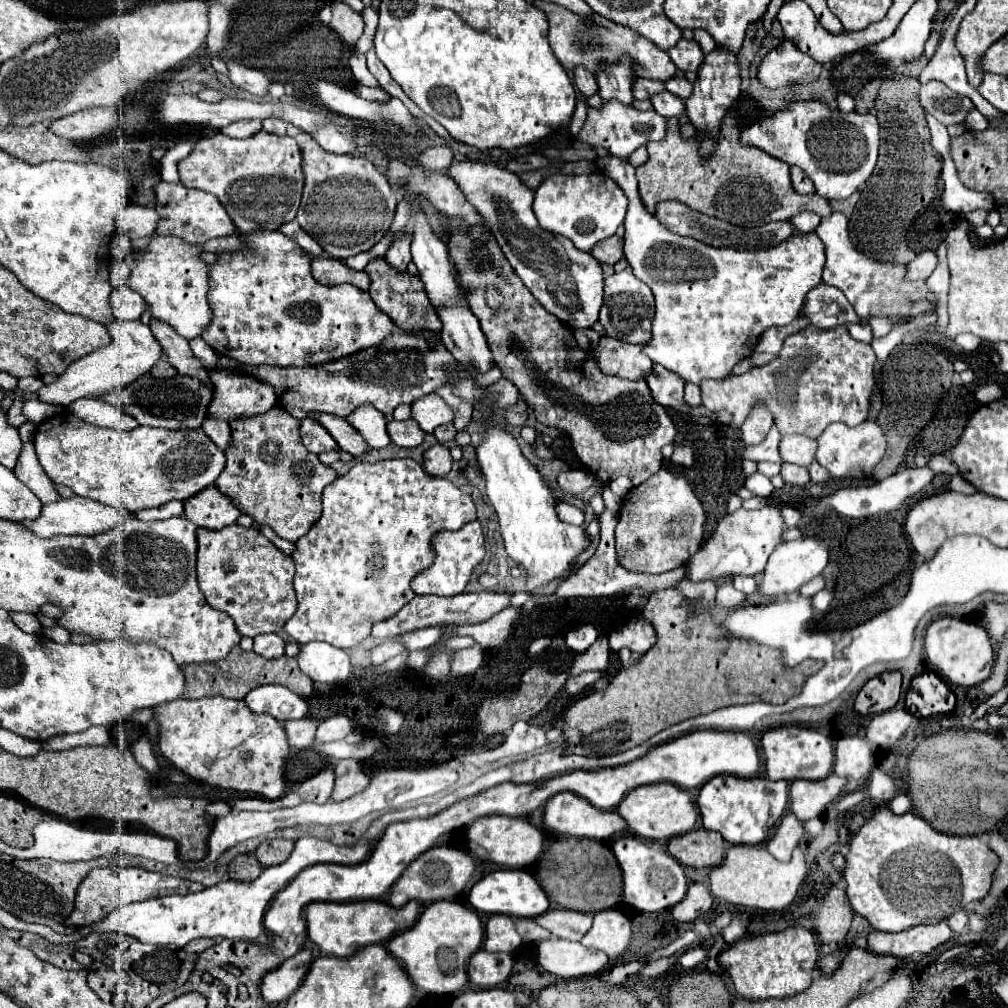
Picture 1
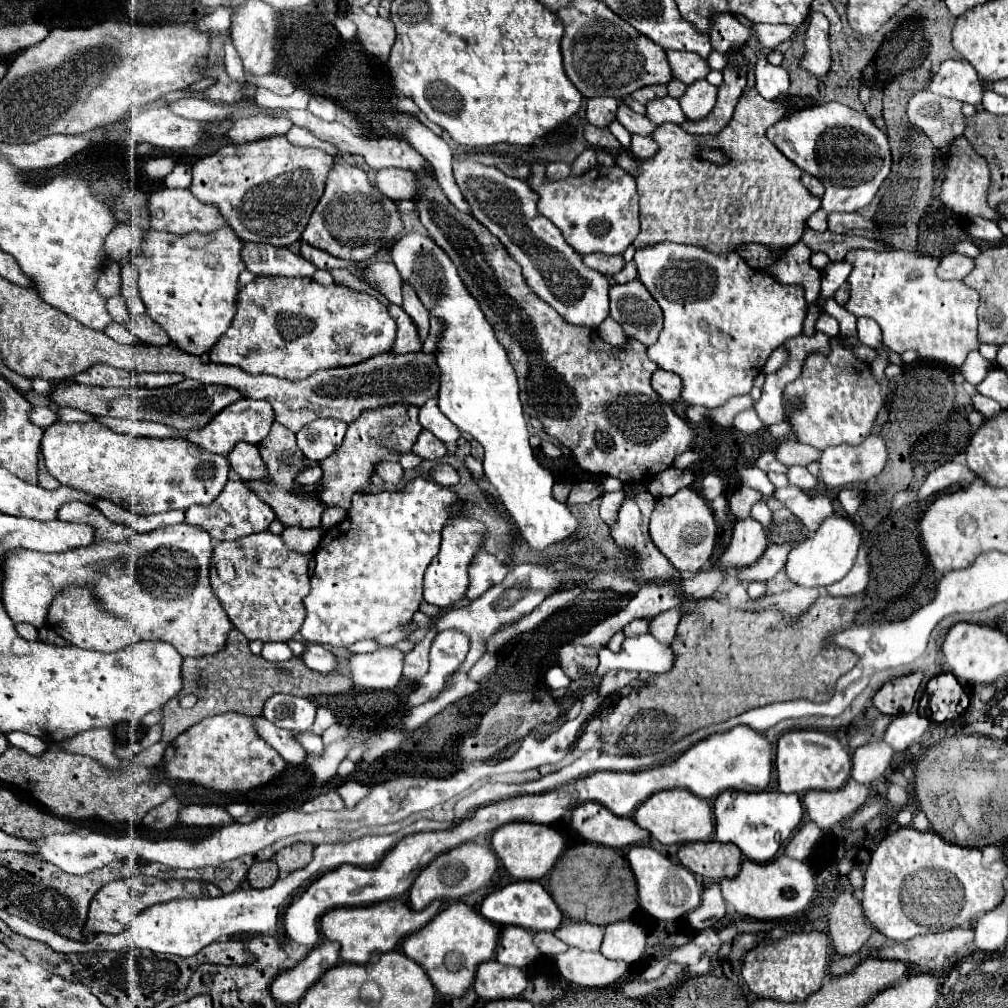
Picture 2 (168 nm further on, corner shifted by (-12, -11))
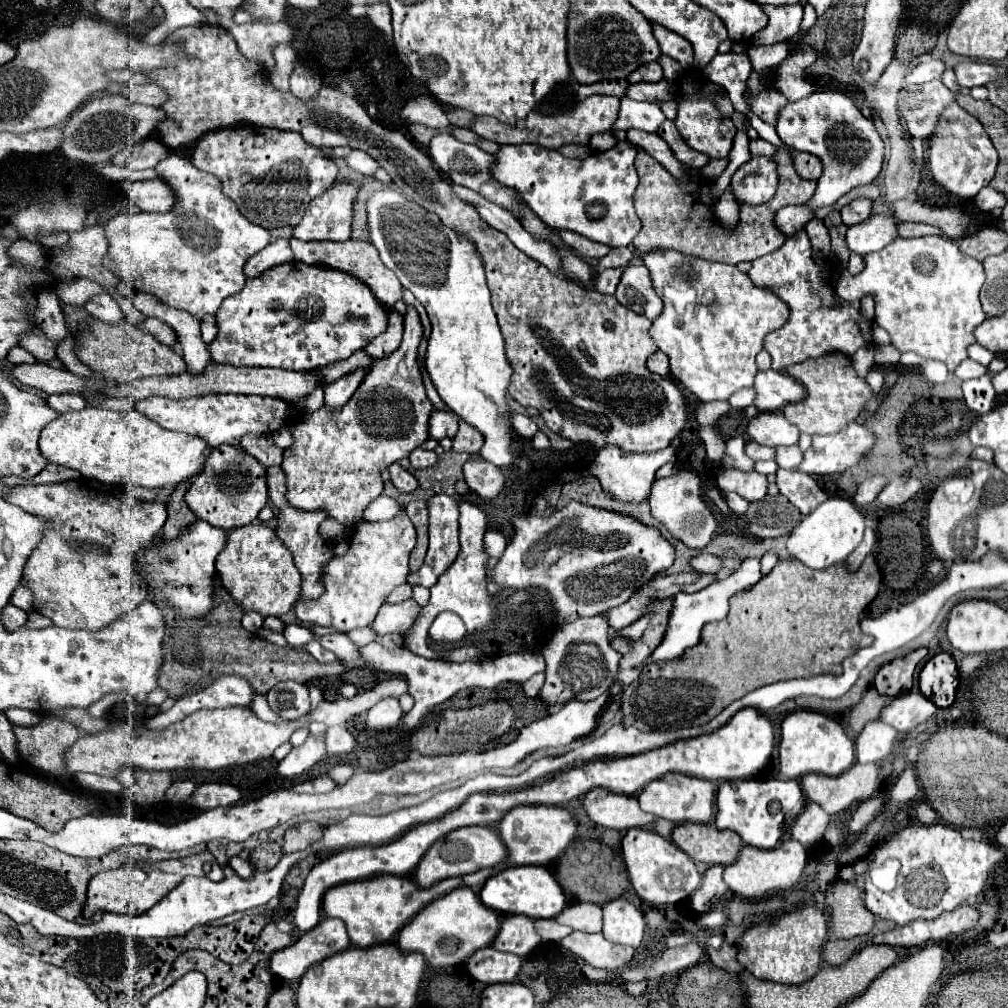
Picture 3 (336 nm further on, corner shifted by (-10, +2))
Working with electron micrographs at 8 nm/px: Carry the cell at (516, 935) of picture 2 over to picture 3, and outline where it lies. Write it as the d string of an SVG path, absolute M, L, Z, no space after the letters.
M507 916L493 942L493 948L501 952L511 952L517 956L527 956L539 942L541 942L541 936L535 932L531 918Z

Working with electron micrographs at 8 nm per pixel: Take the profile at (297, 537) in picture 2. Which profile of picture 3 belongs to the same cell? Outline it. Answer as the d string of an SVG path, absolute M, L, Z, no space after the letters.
M407 308L407 314L405 314L405 322L403 322L403 342L401 346L387 358L383 360L375 360L375 366L373 370L367 374L367 378L361 382L361 386L355 390L355 394L349 398L349 402L345 402L343 406L335 408L335 410L327 410L327 406L321 406L319 410L315 410L315 414L305 414L293 428L291 428L291 434L293 434L293 444L283 452L283 472L285 472L285 484L287 484L287 500L291 506L299 508L299 510L325 510L329 514L329 518L335 518L337 522L341 522L343 526L351 526L355 522L359 522L363 518L363 512L367 508L367 504L371 500L375 500L377 496L381 496L383 492L383 478L381 478L381 472L391 466L393 462L399 462L401 458L407 458L415 448L419 448L427 438L429 438L429 430L427 430L427 418L431 416L431 412L435 410L433 402L427 398L427 392L425 392L425 386L423 386L423 378L421 378L421 372L419 372L419 366L417 366L417 348L419 348L419 342L421 342L421 320L419 320L419 314L415 308Z

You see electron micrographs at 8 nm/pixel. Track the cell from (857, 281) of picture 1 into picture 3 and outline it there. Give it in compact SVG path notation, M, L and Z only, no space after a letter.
M921 236L921 238L897 238L893 244L889 244L887 248L879 250L879 252L871 252L865 256L865 270L857 276L841 276L843 280L833 280L835 284L835 290L837 294L843 298L843 300L861 300L863 296L871 294L875 298L875 322L885 328L891 336L891 344L899 350L899 352L915 352L915 354L921 354L925 358L935 358L935 360L941 360L947 364L949 372L953 372L965 358L967 358L967 348L975 342L975 336L973 336L973 330L975 326L979 326L987 316L981 308L981 302L979 302L979 290L985 282L985 272L983 272L983 264L975 258L965 258L965 254L959 250L959 246L955 244L955 240L951 238L945 238L945 236Z

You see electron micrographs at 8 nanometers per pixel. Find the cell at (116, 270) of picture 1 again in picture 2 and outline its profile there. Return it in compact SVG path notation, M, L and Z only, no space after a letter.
M121 295L111 297L111 299L107 301L107 311L109 311L109 313L111 313L111 317L113 317L115 321L119 321L119 323L125 323L125 321L129 319L127 303L125 303L125 299L123 299Z

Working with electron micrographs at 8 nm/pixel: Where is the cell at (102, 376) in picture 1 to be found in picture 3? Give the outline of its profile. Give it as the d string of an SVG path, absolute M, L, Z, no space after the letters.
M101 292L93 298L89 298L83 306L91 316L103 320L103 322L121 322L125 316L119 308L119 304L109 296L109 292Z

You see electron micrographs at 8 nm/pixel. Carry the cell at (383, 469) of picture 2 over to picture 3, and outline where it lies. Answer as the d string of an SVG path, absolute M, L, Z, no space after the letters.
M397 462L391 464L389 474L391 474L391 482L393 482L393 486L395 486L399 492L409 494L409 492L413 492L413 490L417 488L417 480L415 480L407 470L403 470Z

